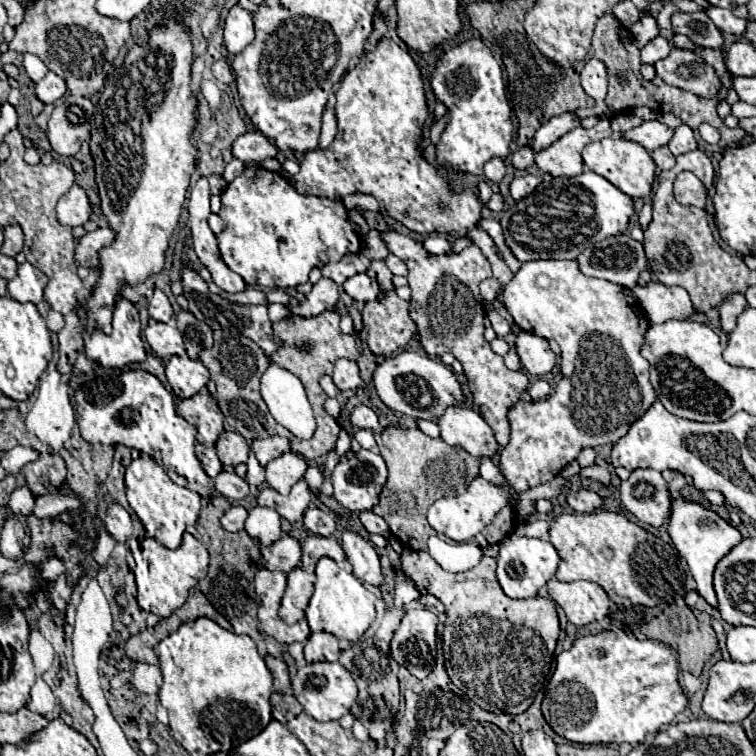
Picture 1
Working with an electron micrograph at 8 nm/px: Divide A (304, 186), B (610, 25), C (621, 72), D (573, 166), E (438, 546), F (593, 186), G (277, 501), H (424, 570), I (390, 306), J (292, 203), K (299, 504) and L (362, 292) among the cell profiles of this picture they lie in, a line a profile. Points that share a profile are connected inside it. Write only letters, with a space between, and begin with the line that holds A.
A
B C
D
E
F
G K
H
I
J
L

